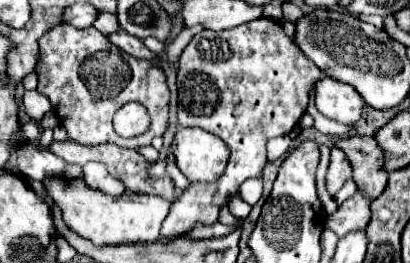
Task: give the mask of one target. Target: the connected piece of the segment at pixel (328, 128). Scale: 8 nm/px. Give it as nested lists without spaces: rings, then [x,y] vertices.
[[[314,84],[312,89],[310,90],[310,101],[309,101],[308,107],[306,109],[306,112],[309,113],[314,119],[314,127],[318,131],[320,131],[324,134],[330,134],[330,135],[333,135],[336,137],[347,136],[350,133],[352,127],[350,127],[348,125],[340,124],[333,120],[330,120],[330,119],[324,117],[316,109],[315,103],[314,103],[315,86],[316,85]]]

